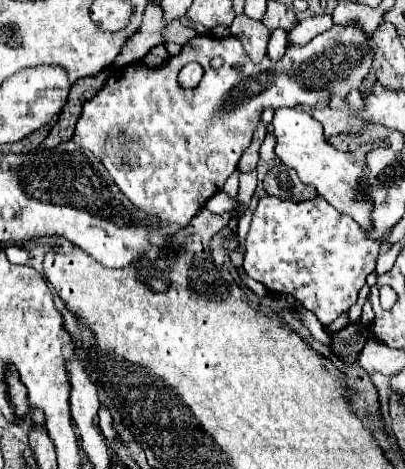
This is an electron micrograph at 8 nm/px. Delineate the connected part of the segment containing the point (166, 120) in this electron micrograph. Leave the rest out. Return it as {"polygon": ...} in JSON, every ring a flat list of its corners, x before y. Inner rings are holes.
{"polygon":[[334,24,332,30,314,36,306,46,288,46,286,56,280,62,264,58,260,64,252,64,244,54,238,38,196,36,182,52,166,60,158,68,142,68,130,64,112,74,106,86,82,106,82,114,76,122,72,140,82,148,88,148,102,160,112,180,124,192,124,196,144,210,162,220,162,224,190,224,190,220,204,208,206,200,222,190,226,178,236,170,240,156,252,142,252,134,260,122,264,108,280,106,306,106,318,108,334,98,344,100,352,88,360,88,372,66,374,52,368,46,366,34,356,26],[222,56,224,66,214,70,210,60],[188,62,198,62,204,68,204,78,194,90,182,90,178,86,178,72]]}

